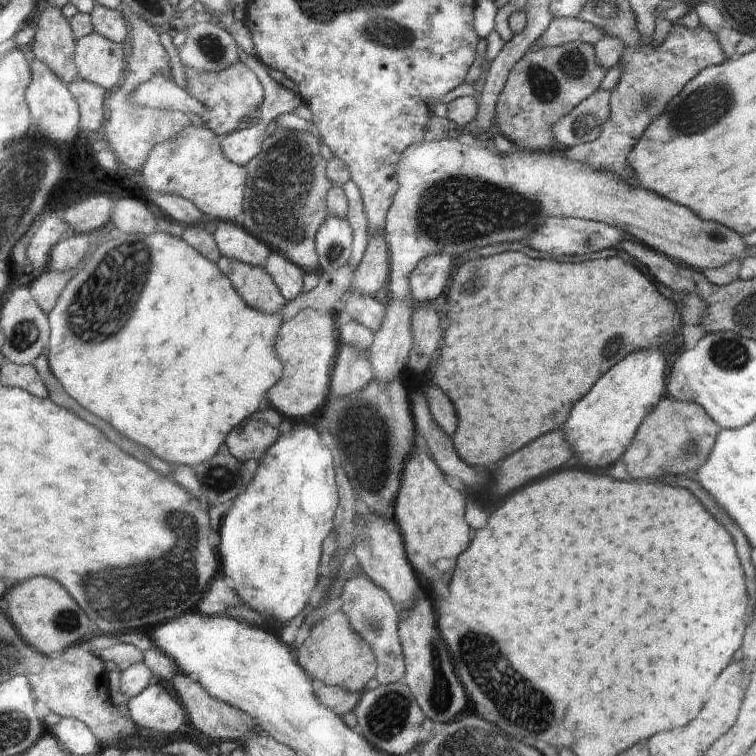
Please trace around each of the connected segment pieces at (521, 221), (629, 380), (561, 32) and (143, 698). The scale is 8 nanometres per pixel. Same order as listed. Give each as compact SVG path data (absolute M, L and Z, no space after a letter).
M453 137L425 140L419 145L412 145L403 153L397 166L397 178L399 190L388 209L386 228L383 230L390 250L390 272L386 285L390 300L386 318L382 326L373 332L372 346L368 351L373 378L378 384L390 384L392 380L399 378L402 368L409 364L411 350L414 348L412 315L417 303L412 300L408 282L411 281L411 273L416 265L432 254L460 256L464 250L516 240L516 236L522 236L524 240L528 238L528 234L538 230L544 221L554 216L598 221L608 223L608 226L620 227L630 238L644 243L644 246L652 247L668 255L668 258L676 258L680 263L696 266L701 272L741 261L747 247L743 236L731 227L703 219L687 206L678 206L650 190L636 188L632 186L632 179L623 179L614 172L596 170L592 166L566 158L561 148L546 152L521 150L514 152L512 156L506 156L483 148L481 144L462 144Z
M660 344L652 350L628 354L620 366L612 366L612 370L596 382L596 390L592 390L588 398L576 402L576 410L572 410L572 418L568 418L562 430L584 464L594 468L614 465L630 448L644 418L653 412L660 398L666 396L664 374L666 362L670 362L668 348L670 344Z
M553 18L548 28L537 38L538 46L558 46L564 42L584 42L594 46L606 36L600 26L577 18Z
M163 682L150 685L128 704L130 716L143 732L160 735L178 734L187 724L184 706L164 688Z

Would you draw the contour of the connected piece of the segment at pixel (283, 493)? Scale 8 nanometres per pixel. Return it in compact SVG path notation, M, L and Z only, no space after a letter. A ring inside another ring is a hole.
M292 421L293 427L287 432L280 432L280 438L270 446L262 458L258 460L260 466L256 468L254 476L252 476L252 482L248 484L244 494L240 494L232 506L228 508L228 512L223 516L220 525L220 558L223 558L223 565L221 571L230 581L235 594L238 594L243 600L243 604L247 604L250 608L256 610L258 614L270 614L274 616L274 620L279 623L278 629L287 625L292 618L298 616L304 606L311 602L312 593L319 587L321 572L318 570L320 566L320 558L322 558L322 544L324 544L325 538L335 528L335 512L339 508L338 488L336 488L336 482L334 482L334 466L332 466L332 454L328 448L322 448L320 444L320 438L316 434L314 428L310 428L310 424L306 422Z

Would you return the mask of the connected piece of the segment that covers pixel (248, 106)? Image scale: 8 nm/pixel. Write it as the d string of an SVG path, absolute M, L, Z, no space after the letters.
M241 61L236 62L234 66L220 70L220 72L200 72L194 68L184 66L188 84L188 92L206 106L208 112L204 112L202 120L206 127L212 128L220 136L226 135L231 131L231 127L238 123L240 119L247 118L248 114L260 108L262 104L262 86L256 78L256 74L246 68L246 64Z

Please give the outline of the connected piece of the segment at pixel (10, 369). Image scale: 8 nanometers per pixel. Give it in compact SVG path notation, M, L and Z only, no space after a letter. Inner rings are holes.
M7 361L2 368L1 382L6 386L26 389L40 398L50 398L50 390L34 364L24 366Z

